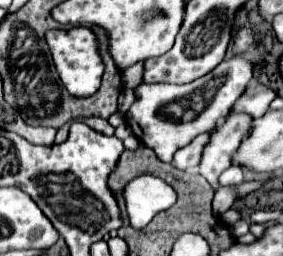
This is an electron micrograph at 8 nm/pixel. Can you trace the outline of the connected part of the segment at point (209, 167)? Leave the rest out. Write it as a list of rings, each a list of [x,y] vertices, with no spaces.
[[[233,114],[211,134],[207,150],[203,152],[199,174],[207,178],[213,190],[219,190],[219,174],[233,164],[233,155],[237,152],[243,136],[249,132],[253,118],[249,114]]]

